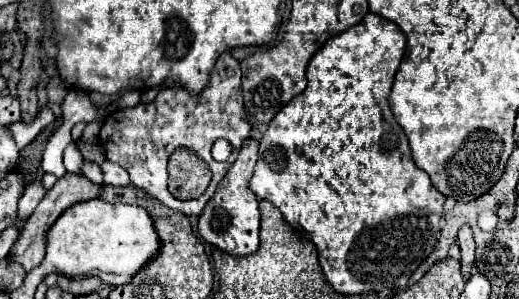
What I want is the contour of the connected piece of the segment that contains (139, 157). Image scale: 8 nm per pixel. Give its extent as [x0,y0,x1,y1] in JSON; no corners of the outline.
[99,52,251,216]

